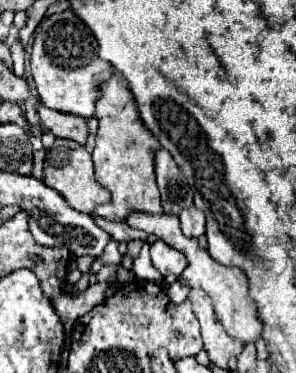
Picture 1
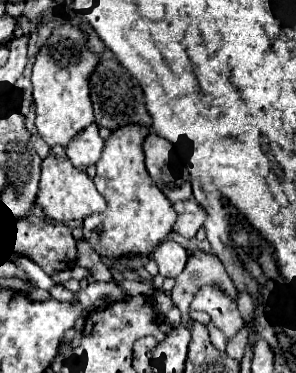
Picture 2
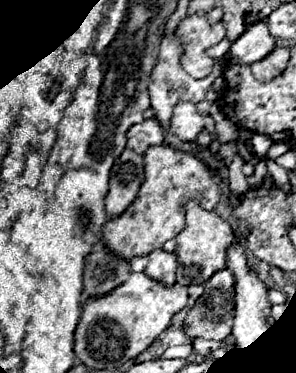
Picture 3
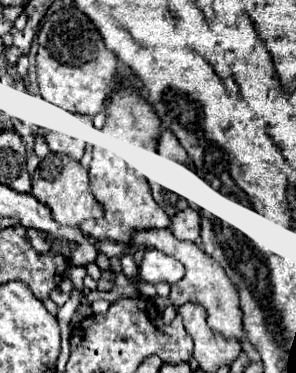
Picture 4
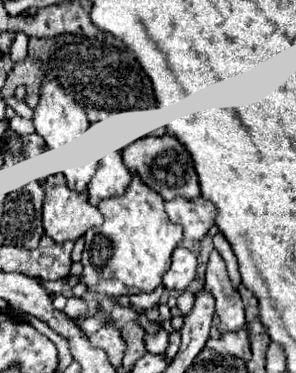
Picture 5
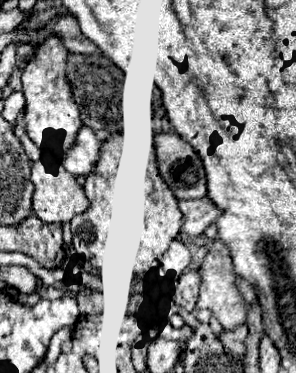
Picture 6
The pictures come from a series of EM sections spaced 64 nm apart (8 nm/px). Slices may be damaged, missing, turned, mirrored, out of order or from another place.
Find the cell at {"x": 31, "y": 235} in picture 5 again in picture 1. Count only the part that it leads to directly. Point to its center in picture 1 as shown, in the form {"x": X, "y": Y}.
{"x": 11, "y": 150}

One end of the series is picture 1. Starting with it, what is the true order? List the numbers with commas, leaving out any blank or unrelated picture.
1, 4, 3, 2, 6, 5

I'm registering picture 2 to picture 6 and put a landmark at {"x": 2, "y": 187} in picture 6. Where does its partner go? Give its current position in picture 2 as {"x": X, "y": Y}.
{"x": 9, "y": 188}

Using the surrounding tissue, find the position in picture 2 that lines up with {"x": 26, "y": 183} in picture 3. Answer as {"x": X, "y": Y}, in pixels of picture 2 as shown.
{"x": 235, "y": 101}

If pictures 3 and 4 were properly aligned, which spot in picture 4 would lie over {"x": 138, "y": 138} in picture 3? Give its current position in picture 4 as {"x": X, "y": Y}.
{"x": 187, "y": 219}

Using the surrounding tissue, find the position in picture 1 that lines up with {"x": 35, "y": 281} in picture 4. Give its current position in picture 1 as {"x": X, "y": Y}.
{"x": 39, "y": 274}

